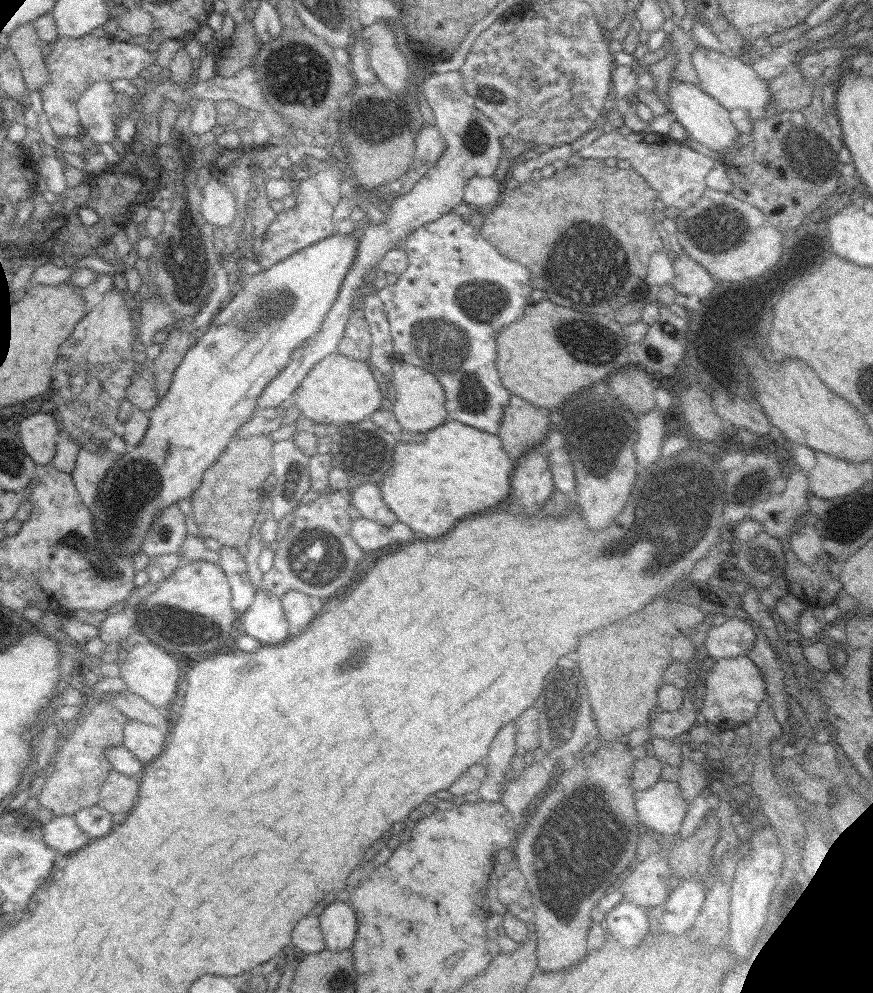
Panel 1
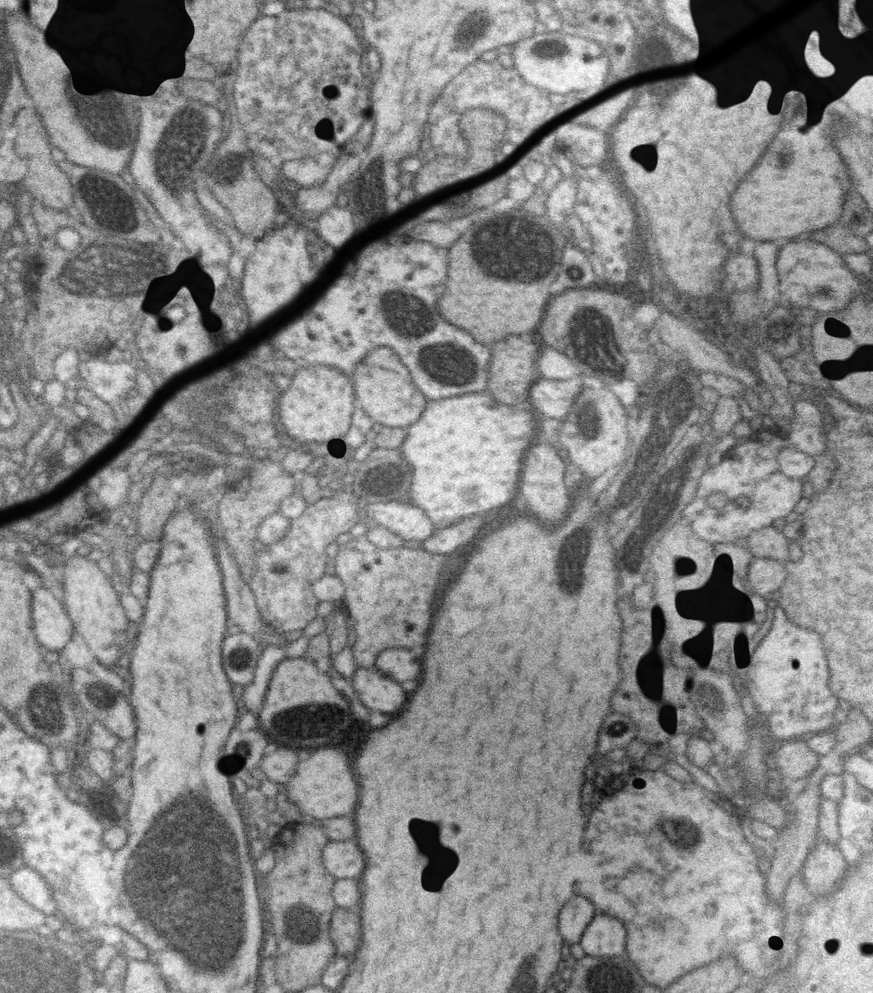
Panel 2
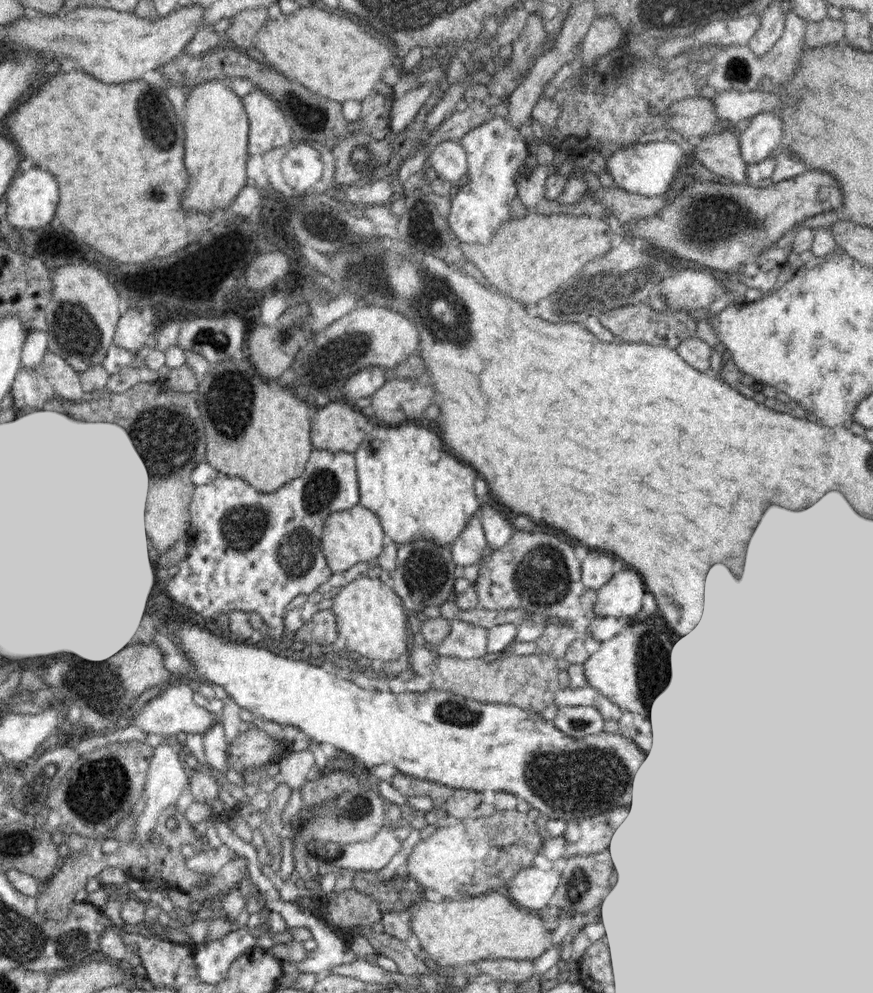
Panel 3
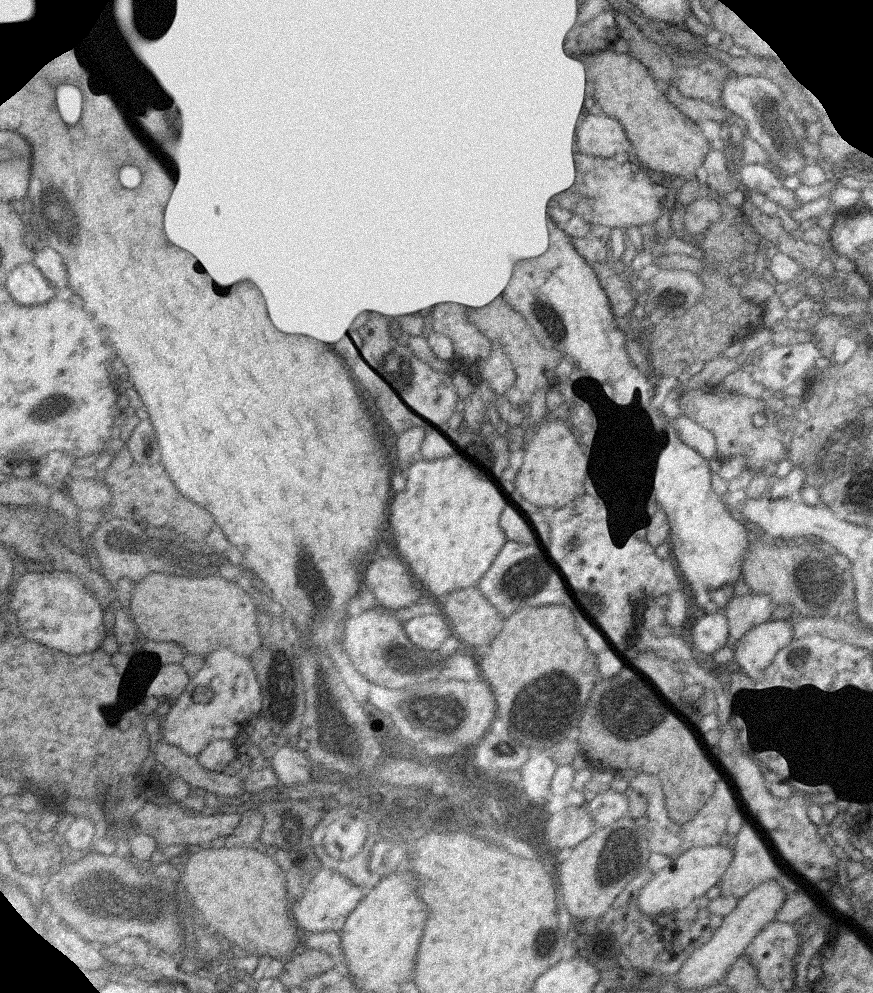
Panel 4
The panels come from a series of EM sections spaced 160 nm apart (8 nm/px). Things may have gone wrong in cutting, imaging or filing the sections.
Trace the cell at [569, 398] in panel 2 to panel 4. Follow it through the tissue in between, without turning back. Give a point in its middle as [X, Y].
[429, 632]

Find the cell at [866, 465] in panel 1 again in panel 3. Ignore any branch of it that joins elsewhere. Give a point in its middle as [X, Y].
[268, 129]

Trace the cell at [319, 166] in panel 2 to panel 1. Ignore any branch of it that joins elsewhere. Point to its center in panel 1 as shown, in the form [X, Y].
[473, 148]

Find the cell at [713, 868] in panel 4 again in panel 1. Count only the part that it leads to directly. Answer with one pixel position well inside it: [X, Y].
[707, 121]

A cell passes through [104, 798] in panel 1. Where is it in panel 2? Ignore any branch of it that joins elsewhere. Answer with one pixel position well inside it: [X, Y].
[345, 930]

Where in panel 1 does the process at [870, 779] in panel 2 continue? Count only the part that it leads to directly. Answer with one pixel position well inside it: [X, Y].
[628, 923]

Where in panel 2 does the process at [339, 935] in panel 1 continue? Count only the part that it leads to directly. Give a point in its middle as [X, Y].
[606, 936]

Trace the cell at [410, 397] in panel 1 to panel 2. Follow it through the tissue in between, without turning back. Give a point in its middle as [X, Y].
[384, 389]

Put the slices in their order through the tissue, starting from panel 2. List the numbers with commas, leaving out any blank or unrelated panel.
2, 4, 3, 1

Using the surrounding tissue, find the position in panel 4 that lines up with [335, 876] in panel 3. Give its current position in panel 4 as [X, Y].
[744, 264]

